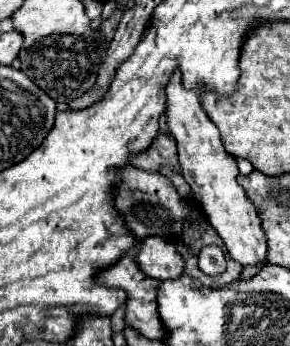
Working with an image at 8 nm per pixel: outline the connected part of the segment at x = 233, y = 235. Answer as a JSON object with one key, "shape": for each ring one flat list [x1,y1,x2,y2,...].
{"shape":[[179,69,173,71,167,83,167,127,169,133,177,141,179,149,179,165,185,181,189,183,195,199,201,203,209,223,223,239,231,259,241,263,243,267,255,267,267,261,267,237,261,229,261,221,255,213,255,207,245,195,245,189,237,183,237,163,231,157,219,139,219,129,207,117,199,103,199,95,193,89,185,89,181,83]]}

